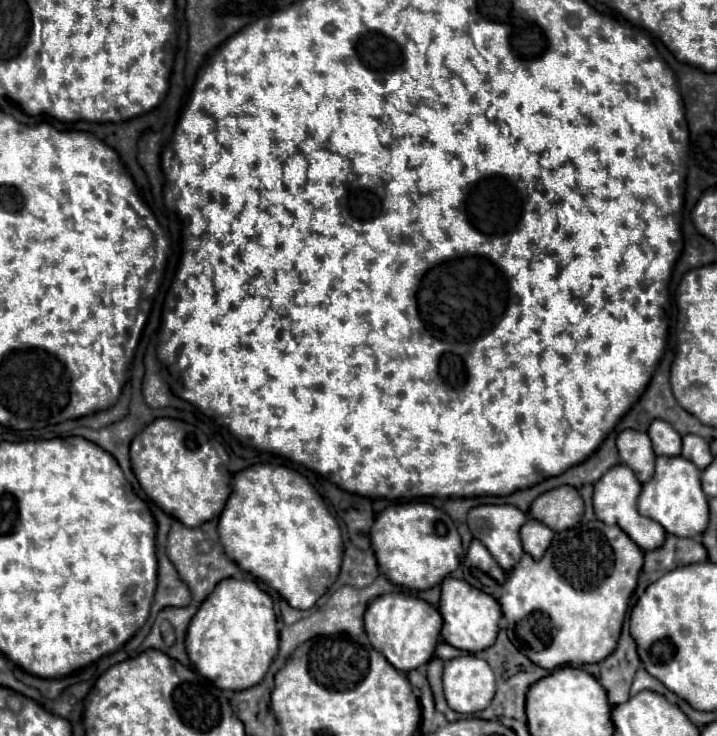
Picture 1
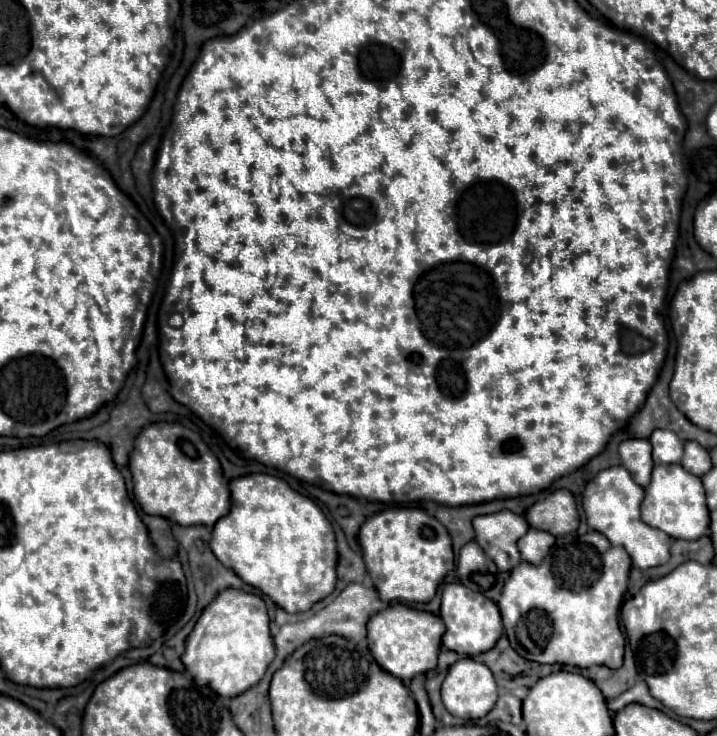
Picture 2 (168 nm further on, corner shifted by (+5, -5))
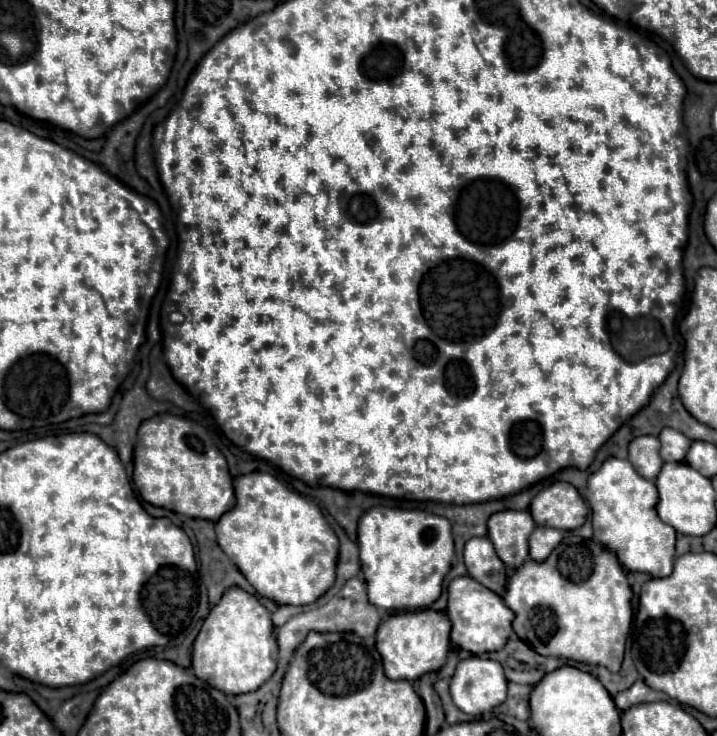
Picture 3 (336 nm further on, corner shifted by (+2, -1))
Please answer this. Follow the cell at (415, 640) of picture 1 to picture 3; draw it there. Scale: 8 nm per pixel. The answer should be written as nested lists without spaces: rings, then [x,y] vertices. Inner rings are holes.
[[[425,609],[425,611],[403,611],[389,615],[377,631],[377,651],[383,657],[385,675],[389,679],[415,681],[429,671],[439,671],[445,665],[449,653],[451,621],[447,613]]]

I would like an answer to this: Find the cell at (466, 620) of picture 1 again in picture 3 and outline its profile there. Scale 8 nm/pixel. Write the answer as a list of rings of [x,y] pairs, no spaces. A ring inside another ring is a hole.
[[[457,577],[449,583],[447,615],[453,623],[451,643],[465,651],[471,651],[473,655],[483,655],[489,651],[503,649],[503,645],[511,635],[511,621],[515,619],[515,613],[503,603],[499,595],[495,595],[481,583],[475,583],[475,579],[471,577]]]

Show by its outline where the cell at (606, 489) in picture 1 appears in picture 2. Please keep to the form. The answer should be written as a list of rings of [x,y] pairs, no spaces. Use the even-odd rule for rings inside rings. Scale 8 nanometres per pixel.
[[[618,465],[618,467],[610,467],[598,473],[586,485],[582,507],[584,507],[590,529],[604,533],[612,545],[622,545],[632,557],[634,567],[648,569],[648,567],[656,567],[668,561],[670,537],[664,535],[664,531],[656,531],[654,527],[648,527],[646,523],[640,521],[642,499],[644,499],[644,489],[634,483],[630,473],[622,465]]]

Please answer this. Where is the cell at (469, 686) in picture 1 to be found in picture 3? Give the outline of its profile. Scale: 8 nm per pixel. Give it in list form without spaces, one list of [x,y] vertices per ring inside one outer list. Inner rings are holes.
[[[469,657],[459,661],[455,675],[451,677],[451,697],[453,697],[453,703],[463,713],[469,713],[475,717],[501,705],[507,697],[507,679],[503,673],[503,665],[499,661],[481,659],[481,657]]]

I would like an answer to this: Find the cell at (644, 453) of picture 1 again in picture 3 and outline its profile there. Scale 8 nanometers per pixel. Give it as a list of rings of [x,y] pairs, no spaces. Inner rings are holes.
[[[653,435],[633,439],[629,445],[629,461],[641,477],[653,481],[663,465],[663,459],[659,459],[659,439]]]

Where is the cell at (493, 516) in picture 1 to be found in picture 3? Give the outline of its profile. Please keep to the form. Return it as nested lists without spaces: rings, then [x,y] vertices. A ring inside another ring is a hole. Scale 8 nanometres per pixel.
[[[501,511],[495,513],[489,523],[489,539],[495,545],[499,559],[507,567],[521,567],[529,555],[527,539],[535,529],[535,521],[529,511]]]

